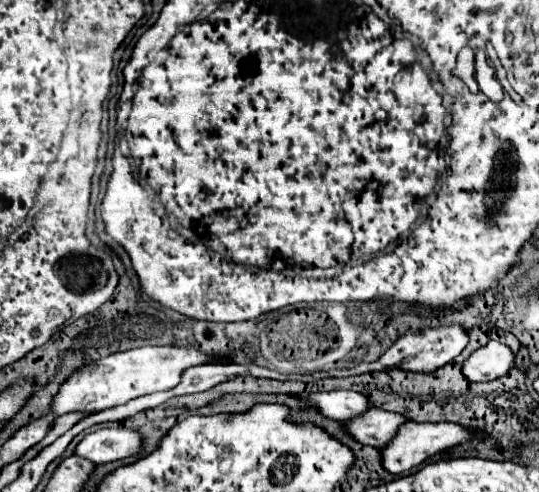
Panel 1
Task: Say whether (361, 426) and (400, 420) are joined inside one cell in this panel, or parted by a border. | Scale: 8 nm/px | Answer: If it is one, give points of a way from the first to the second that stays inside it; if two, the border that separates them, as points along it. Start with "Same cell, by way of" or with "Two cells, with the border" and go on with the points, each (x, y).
Same cell, by way of (364, 429)

